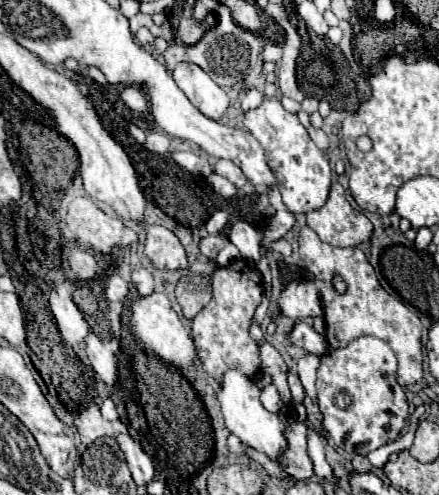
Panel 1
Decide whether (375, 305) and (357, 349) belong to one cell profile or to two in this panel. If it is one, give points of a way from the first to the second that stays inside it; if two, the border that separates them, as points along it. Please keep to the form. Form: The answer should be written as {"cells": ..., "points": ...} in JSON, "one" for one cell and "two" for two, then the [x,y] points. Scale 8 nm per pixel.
{"cells":"two","points":[[329,349],[344,348],[354,338],[365,335],[385,340],[397,358],[396,378],[398,384],[406,388]]}

